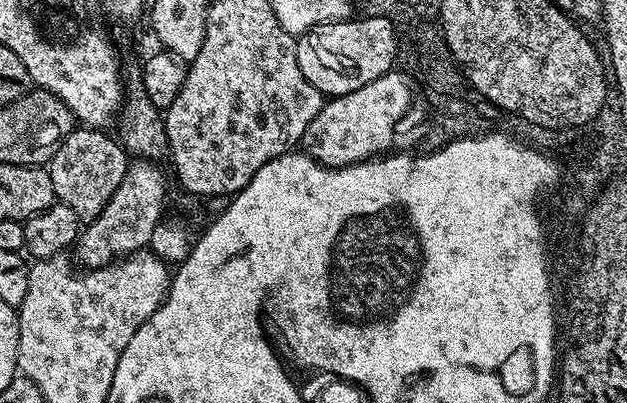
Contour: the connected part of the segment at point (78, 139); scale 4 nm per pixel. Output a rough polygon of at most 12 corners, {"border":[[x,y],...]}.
{"border":[[76,126],[49,170],[55,198],[95,219],[129,166],[122,142]]}

